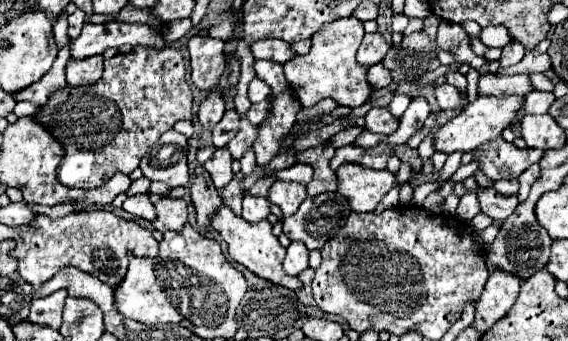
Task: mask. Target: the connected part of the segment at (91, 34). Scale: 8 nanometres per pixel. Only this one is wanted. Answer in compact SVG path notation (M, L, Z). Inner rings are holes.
M108 21L108 23L84 23L84 29L78 39L70 43L70 57L72 59L86 59L92 55L102 55L110 47L120 47L120 45L144 45L144 47L154 47L162 49L164 39L162 35L154 33L148 25L140 23L120 23L120 21Z

